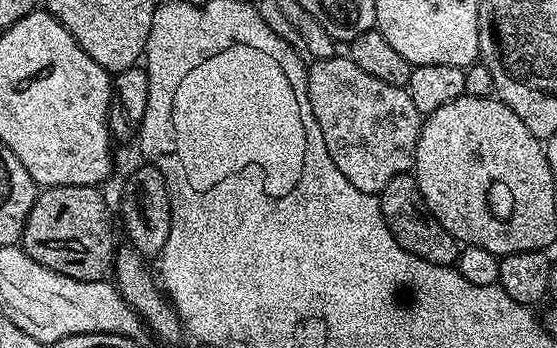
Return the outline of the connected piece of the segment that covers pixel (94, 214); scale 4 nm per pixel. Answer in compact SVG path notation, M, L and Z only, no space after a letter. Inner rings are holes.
M54 184L40 189L31 206L31 214L27 214L27 222L23 226L19 244L27 255L35 258L43 266L55 270L59 274L67 274L67 278L76 280L104 280L110 275L115 243L113 244L113 224L109 221L109 204L101 197L102 189L97 186L71 186L70 184Z

